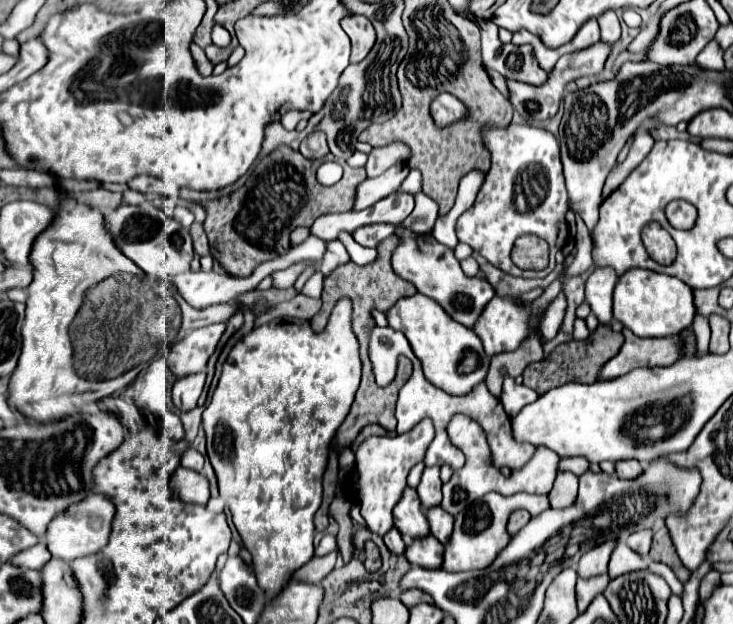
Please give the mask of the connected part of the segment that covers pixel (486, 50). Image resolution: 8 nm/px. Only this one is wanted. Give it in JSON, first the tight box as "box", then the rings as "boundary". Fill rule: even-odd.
{"box":[473,18,527,80],"boundary":[[[473,18],[481,28],[483,44],[483,64],[487,70],[497,70],[507,80],[517,80],[517,72],[527,72],[527,44],[503,44],[497,34],[493,34],[493,22]]]}

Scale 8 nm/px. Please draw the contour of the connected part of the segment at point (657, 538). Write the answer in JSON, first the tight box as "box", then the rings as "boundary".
{"box":[649,526,691,582],"boundary":[[[663,526],[655,532],[653,536],[653,546],[651,546],[651,552],[649,556],[655,560],[655,562],[663,562],[667,564],[681,582],[687,582],[689,576],[691,576],[691,570],[687,570],[683,564],[681,564],[681,558],[677,556],[677,550],[675,550],[675,544],[669,536],[669,530]]]}

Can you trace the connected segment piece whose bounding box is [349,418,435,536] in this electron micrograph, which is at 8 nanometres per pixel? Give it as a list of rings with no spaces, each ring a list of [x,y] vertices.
[[[425,418],[419,422],[413,430],[399,436],[383,436],[383,438],[367,438],[359,450],[355,452],[355,464],[359,470],[359,482],[353,484],[351,496],[361,506],[361,516],[367,522],[367,528],[375,534],[385,536],[395,524],[393,524],[393,508],[403,496],[403,490],[407,488],[407,474],[417,464],[423,462],[425,452],[435,438],[433,422]]]

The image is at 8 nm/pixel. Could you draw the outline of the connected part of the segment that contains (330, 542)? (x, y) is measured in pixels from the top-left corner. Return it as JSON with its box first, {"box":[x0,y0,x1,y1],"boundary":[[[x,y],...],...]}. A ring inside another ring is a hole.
{"box":[315,534,337,556],"boundary":[[[325,534],[325,536],[323,536],[323,540],[319,542],[319,546],[315,548],[315,554],[317,554],[317,556],[323,556],[323,554],[327,554],[327,552],[335,550],[335,548],[337,548],[337,544],[335,544],[335,536]]]}

